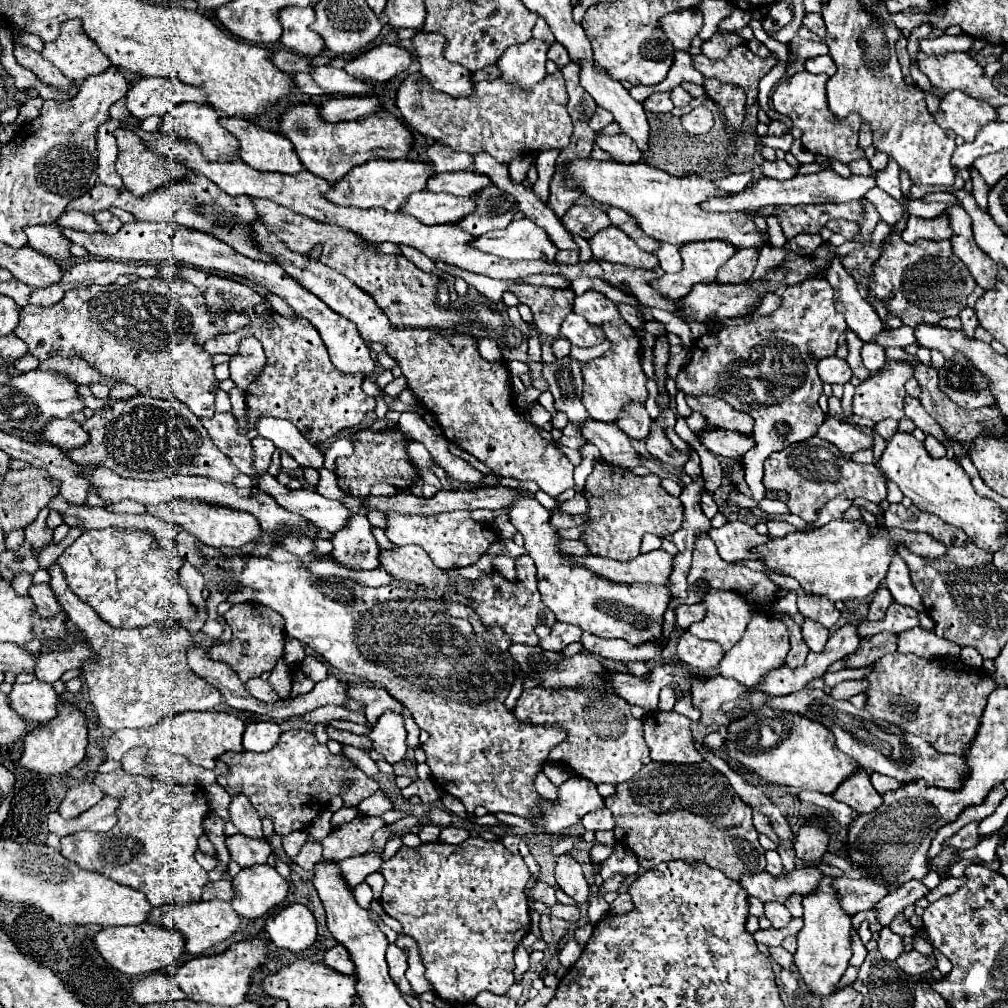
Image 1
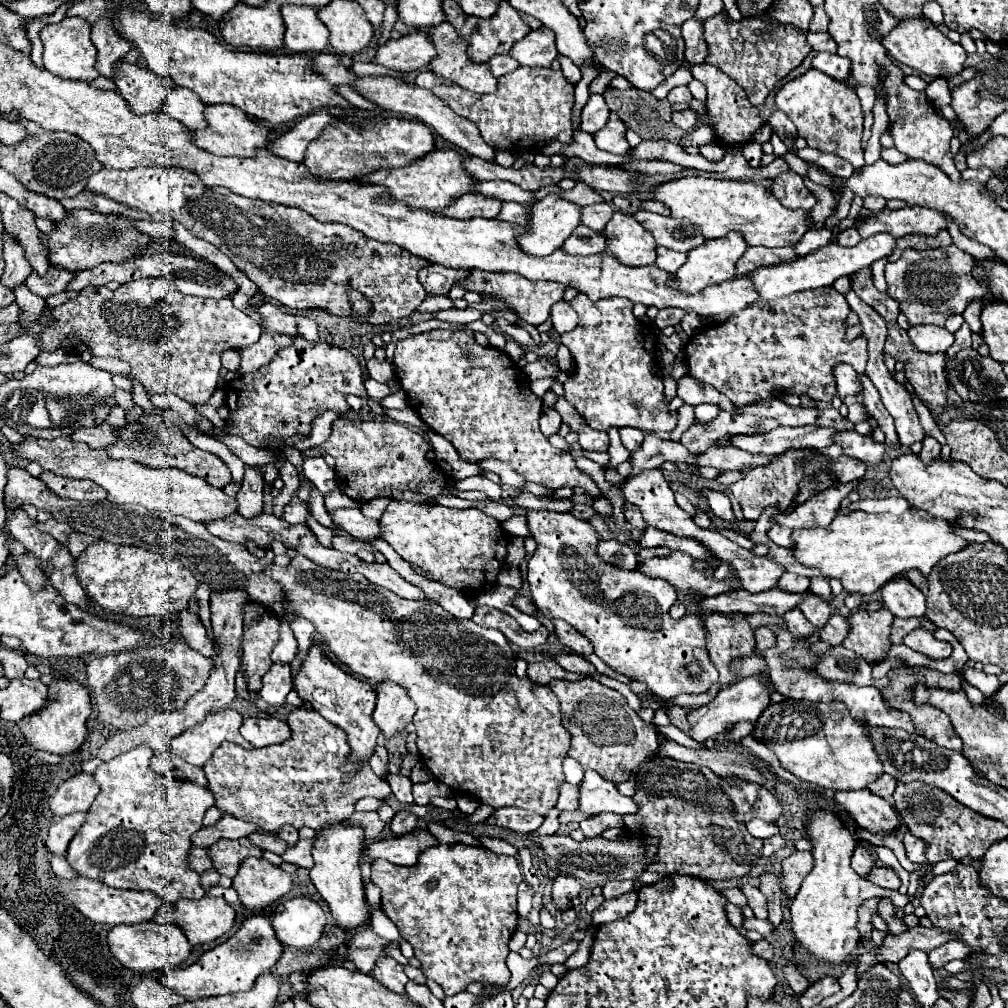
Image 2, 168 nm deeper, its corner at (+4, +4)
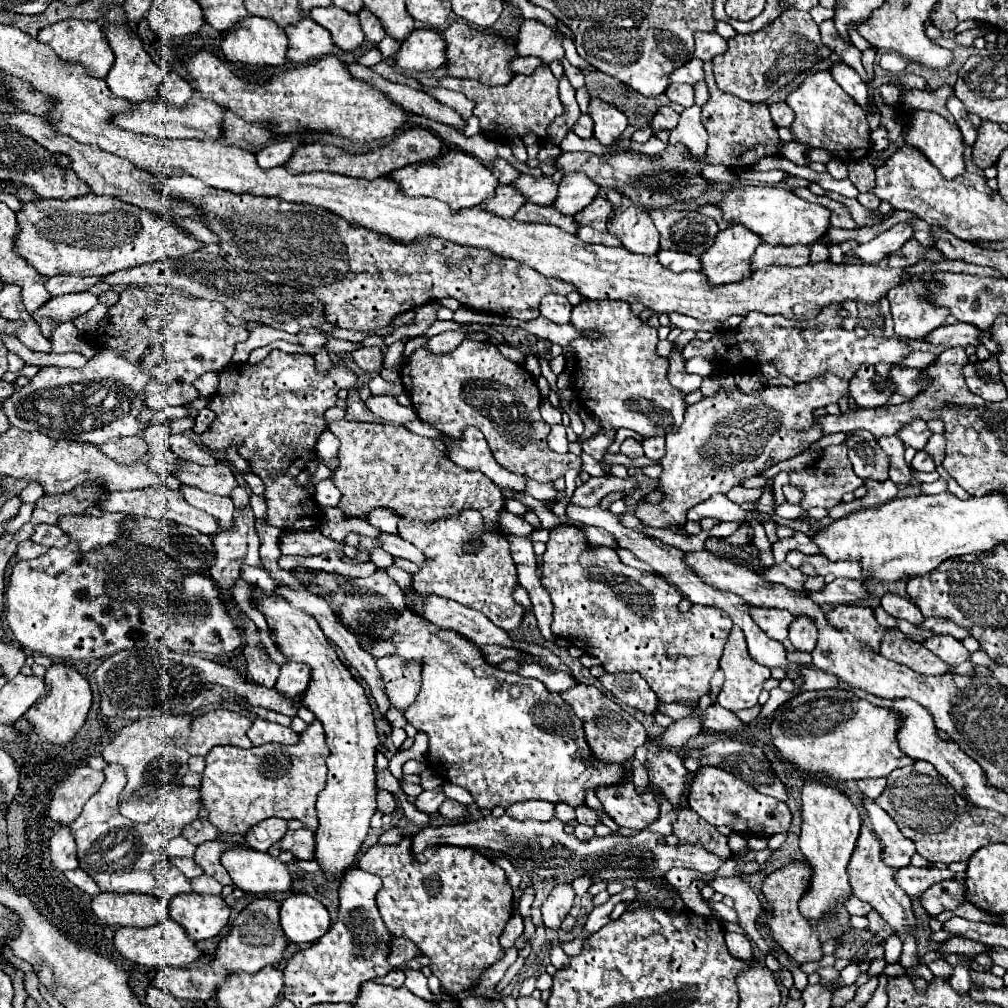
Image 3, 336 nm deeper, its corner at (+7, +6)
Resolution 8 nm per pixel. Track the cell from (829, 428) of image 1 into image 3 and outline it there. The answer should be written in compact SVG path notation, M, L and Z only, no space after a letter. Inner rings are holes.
M849 440L849 460L861 480L885 482L889 478L889 456L877 440Z

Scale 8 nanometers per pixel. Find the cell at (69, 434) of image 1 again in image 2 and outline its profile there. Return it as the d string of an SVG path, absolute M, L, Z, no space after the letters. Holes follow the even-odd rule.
M100 424L100 426L92 426L92 428L76 428L70 434L70 440L84 442L90 448L106 448L108 444L112 444L116 440L116 430L114 430L114 426L108 426L108 424Z

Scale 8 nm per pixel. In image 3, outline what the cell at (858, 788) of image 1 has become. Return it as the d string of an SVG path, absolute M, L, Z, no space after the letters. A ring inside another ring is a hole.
M865 798L863 806L871 818L873 832L877 834L877 838L883 844L883 862L891 868L909 866L911 856L915 854L915 844L899 832L893 818L889 818L889 814L883 808L879 808L873 800Z

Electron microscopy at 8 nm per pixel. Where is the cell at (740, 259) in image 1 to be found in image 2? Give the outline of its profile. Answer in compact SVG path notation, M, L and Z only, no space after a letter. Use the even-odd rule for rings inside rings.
M754 246L744 252L744 256L736 262L736 274L744 276L752 268L758 268L760 264L776 264L776 260L792 260L796 252L786 246L786 248L766 248L766 246Z

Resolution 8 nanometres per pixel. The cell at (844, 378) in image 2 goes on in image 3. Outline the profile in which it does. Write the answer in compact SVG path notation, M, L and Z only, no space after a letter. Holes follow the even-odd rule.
M861 366L849 382L849 392L859 408L879 408L895 394L895 386L889 378L879 376L873 366Z

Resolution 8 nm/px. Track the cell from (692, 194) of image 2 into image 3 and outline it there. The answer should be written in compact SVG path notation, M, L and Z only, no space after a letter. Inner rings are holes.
M731 186L725 200L719 204L723 218L735 220L761 236L763 242L775 244L813 244L831 228L831 212L825 206L811 204L785 188L777 186Z

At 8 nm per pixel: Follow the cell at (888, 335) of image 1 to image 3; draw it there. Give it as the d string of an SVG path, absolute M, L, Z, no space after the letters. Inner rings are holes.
M955 322L951 326L939 326L933 336L927 338L929 344L933 346L979 346L983 344L991 354L999 354L1001 348L995 340L991 340L991 334L989 332L981 332L977 330L975 326L969 326L969 324L963 324L963 322Z

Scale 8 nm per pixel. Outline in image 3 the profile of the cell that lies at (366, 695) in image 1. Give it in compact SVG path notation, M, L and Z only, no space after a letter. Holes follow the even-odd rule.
M257 586L253 588L253 602L257 610L263 612L273 640L279 644L279 650L291 662L305 662L311 666L311 684L303 694L303 706L309 708L317 716L317 720L321 720L327 744L331 748L331 756L327 758L327 784L317 798L319 828L315 832L315 858L321 864L321 868L329 874L329 878L335 878L341 876L343 870L353 864L359 846L367 836L369 820L377 808L375 752L379 738L375 732L371 704L363 686L339 660L333 644L329 644L329 640L325 638L323 630L311 614L293 608L283 600L281 594L265 594Z

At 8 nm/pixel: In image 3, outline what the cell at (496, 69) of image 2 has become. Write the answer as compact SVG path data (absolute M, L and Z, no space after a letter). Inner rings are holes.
M529 56L529 58L517 58L515 62L511 62L511 66L513 66L513 70L515 70L517 74L533 74L535 68L539 68L541 64L543 64L543 60L535 58L535 56Z

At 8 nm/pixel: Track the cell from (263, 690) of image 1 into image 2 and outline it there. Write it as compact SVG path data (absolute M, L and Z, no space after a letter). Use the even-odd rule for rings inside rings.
M272 664L272 668L262 678L260 696L270 706L282 706L286 702L288 692L292 690L292 674L288 664Z

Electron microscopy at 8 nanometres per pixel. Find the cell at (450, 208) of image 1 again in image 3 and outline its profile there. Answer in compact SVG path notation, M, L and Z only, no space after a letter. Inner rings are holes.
M499 184L497 198L493 198L493 202L485 202L485 206L481 206L481 208L485 208L487 212L493 212L497 216L503 216L503 218L513 218L515 212L523 204L527 204L527 198L513 184L509 184L509 186Z

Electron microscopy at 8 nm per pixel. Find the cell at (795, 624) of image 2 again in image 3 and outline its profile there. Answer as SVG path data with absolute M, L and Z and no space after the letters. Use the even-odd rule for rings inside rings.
M749 608L751 618L757 622L757 626L773 640L783 642L787 638L789 624L795 620L793 614L787 610L769 610L769 608Z

